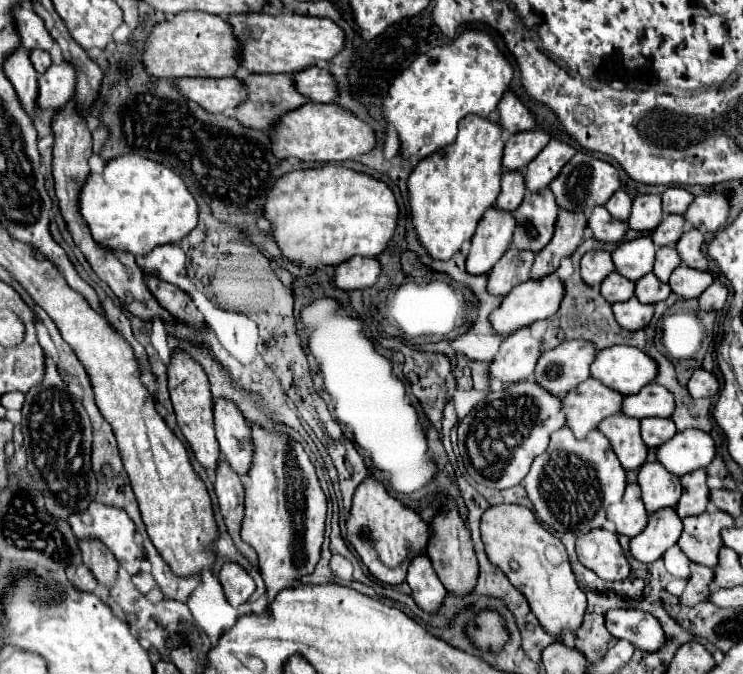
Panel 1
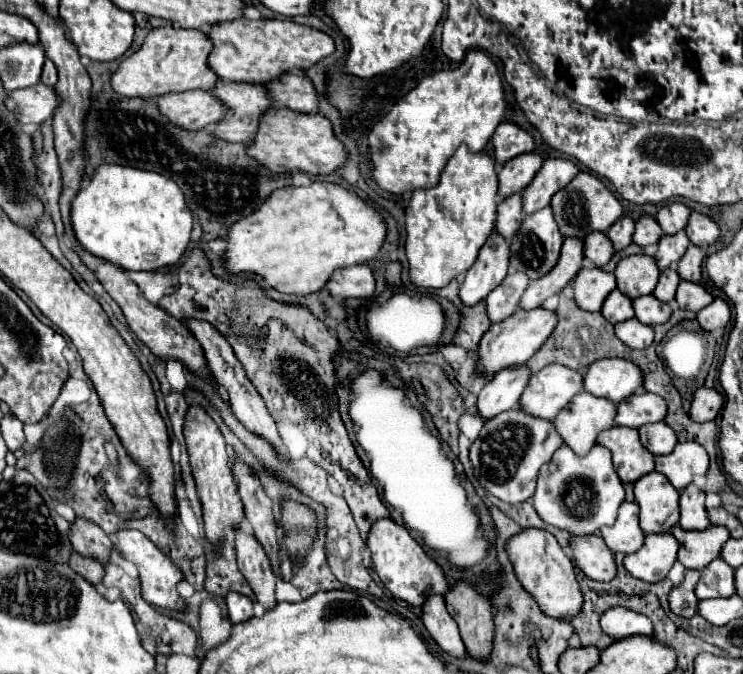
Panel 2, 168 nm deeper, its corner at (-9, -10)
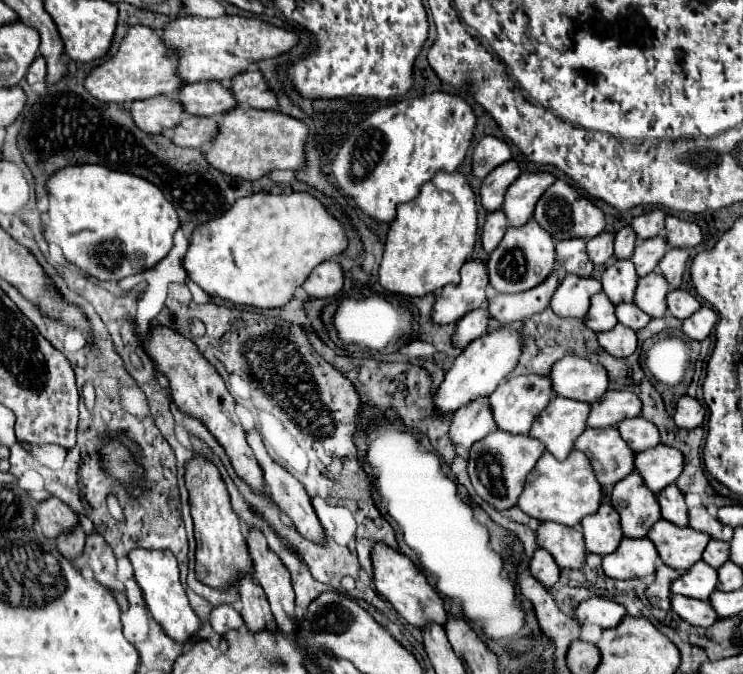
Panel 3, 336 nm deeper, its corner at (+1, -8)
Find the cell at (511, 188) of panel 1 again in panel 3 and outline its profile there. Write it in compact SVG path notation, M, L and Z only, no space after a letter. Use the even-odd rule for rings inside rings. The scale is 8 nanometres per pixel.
M499 209L499 211L491 211L485 219L485 225L483 225L483 235L481 235L481 243L483 243L483 249L487 253L491 253L501 237L505 235L507 231L507 219L505 219L505 213Z

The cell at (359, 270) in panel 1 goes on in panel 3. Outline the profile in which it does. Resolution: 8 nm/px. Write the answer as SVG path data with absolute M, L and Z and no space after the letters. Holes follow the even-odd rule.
M325 261L313 269L303 289L309 297L335 297L341 293L345 283L343 269L337 261Z

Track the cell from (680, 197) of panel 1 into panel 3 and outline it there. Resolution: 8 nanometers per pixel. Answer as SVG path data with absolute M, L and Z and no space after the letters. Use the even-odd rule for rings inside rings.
M653 209L651 213L635 217L631 221L631 227L635 229L637 237L641 237L641 239L663 235L663 231L665 231L665 213L661 209Z

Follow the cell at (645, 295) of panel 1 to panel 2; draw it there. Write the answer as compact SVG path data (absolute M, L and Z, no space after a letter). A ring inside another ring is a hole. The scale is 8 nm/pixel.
M645 295L633 301L633 311L635 311L635 319L639 319L643 325L659 325L659 323L667 323L667 319L671 317L671 309L667 303L661 303L659 299L655 299L653 295Z

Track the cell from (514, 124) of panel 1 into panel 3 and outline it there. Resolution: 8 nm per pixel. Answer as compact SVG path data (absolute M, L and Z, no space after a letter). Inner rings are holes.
M487 135L477 143L477 147L473 151L473 175L483 179L497 165L509 161L511 157L513 157L513 151L503 139Z

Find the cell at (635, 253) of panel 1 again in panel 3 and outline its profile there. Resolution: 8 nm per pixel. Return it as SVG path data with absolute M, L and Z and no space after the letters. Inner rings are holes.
M631 259L613 261L601 277L603 291L615 305L621 301L633 301L637 281L639 281L639 275Z

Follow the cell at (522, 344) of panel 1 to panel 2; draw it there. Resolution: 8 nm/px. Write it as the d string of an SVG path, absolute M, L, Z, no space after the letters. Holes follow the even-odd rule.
M515 365L499 371L487 385L481 389L477 399L477 409L483 421L517 407L519 397L529 381L529 371L525 365Z

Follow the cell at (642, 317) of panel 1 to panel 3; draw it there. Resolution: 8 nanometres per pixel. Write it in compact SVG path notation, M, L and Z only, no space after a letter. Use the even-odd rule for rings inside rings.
M617 323L611 331L597 333L601 347L613 357L629 357L637 349L637 333L621 323Z

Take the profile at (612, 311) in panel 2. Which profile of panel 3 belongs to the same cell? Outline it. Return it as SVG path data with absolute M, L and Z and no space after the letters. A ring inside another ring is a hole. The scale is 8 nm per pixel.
M597 293L591 299L591 307L589 313L585 315L585 325L589 325L593 331L609 331L617 325L617 317L615 317L615 305L609 301L609 297L605 293Z

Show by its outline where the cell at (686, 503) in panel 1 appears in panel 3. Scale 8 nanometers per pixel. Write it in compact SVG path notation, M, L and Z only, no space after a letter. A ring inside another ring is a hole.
M669 485L665 487L659 495L659 505L661 505L661 517L679 525L679 527L685 527L689 525L689 519L687 519L687 503L685 503L685 497L681 493L681 489L677 485Z

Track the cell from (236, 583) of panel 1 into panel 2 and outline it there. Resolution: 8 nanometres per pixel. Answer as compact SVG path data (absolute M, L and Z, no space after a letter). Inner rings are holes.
M231 591L225 597L225 603L227 603L227 619L231 623L243 623L253 617L253 603L249 597Z

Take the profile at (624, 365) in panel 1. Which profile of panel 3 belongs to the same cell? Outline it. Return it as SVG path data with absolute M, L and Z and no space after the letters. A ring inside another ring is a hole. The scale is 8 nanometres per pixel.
M569 355L553 365L551 381L555 395L593 403L607 391L609 373L599 363Z

